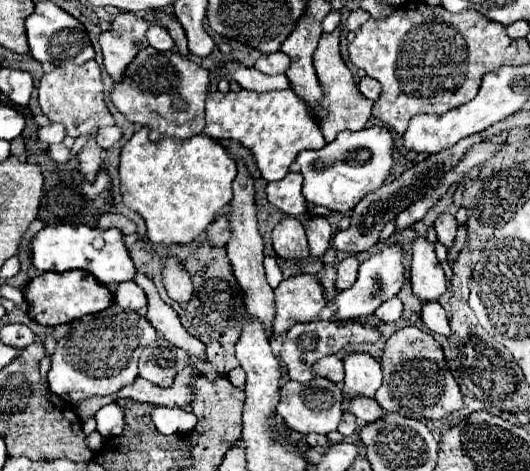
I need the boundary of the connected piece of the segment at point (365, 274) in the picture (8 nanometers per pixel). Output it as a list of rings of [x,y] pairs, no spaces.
[[[387,246],[387,248],[379,250],[377,254],[373,254],[369,260],[365,260],[359,266],[359,278],[357,278],[357,282],[351,288],[347,288],[343,292],[337,292],[331,298],[331,304],[335,306],[333,320],[349,322],[349,320],[359,320],[359,318],[371,316],[377,306],[381,306],[385,300],[393,298],[399,292],[399,288],[405,282],[403,272],[405,270],[403,270],[403,264],[401,264],[401,248]]]

